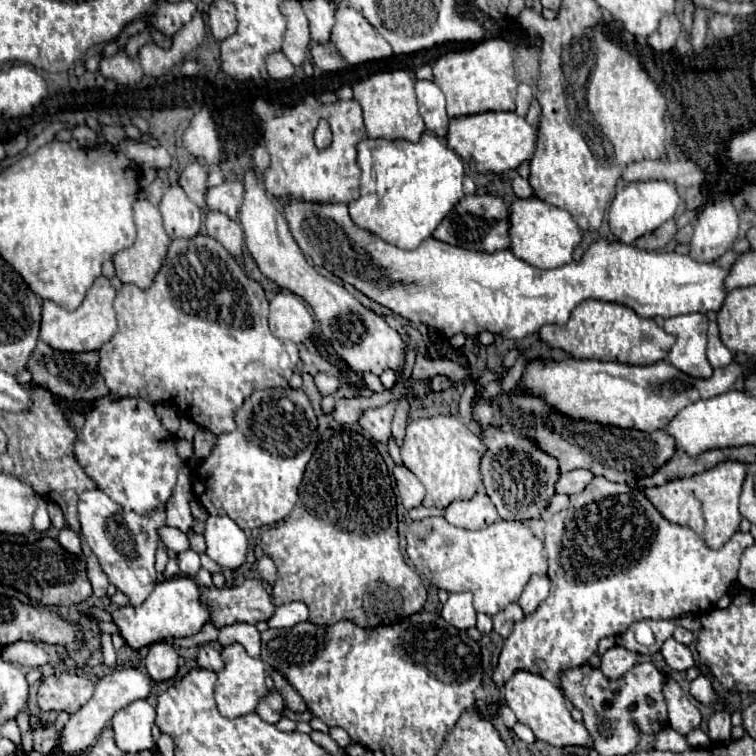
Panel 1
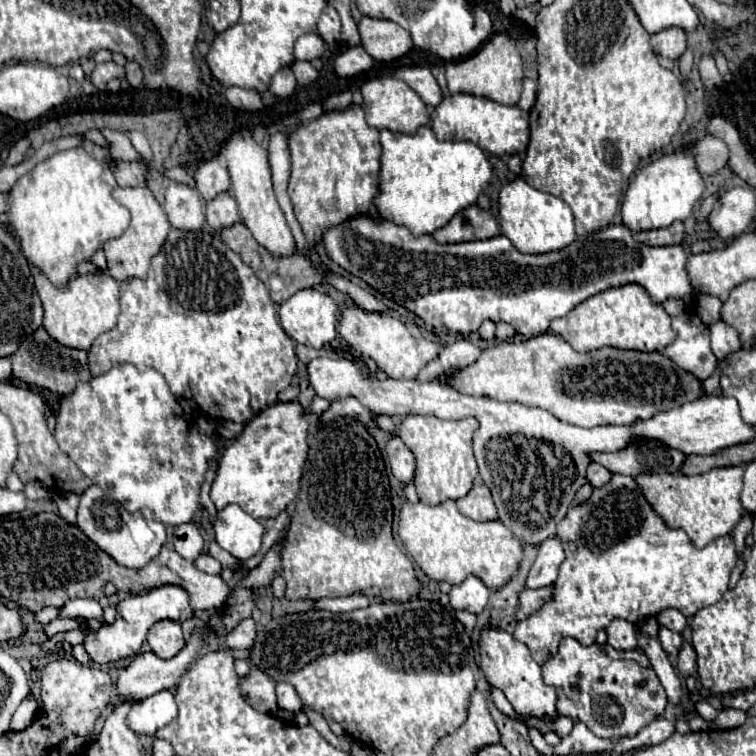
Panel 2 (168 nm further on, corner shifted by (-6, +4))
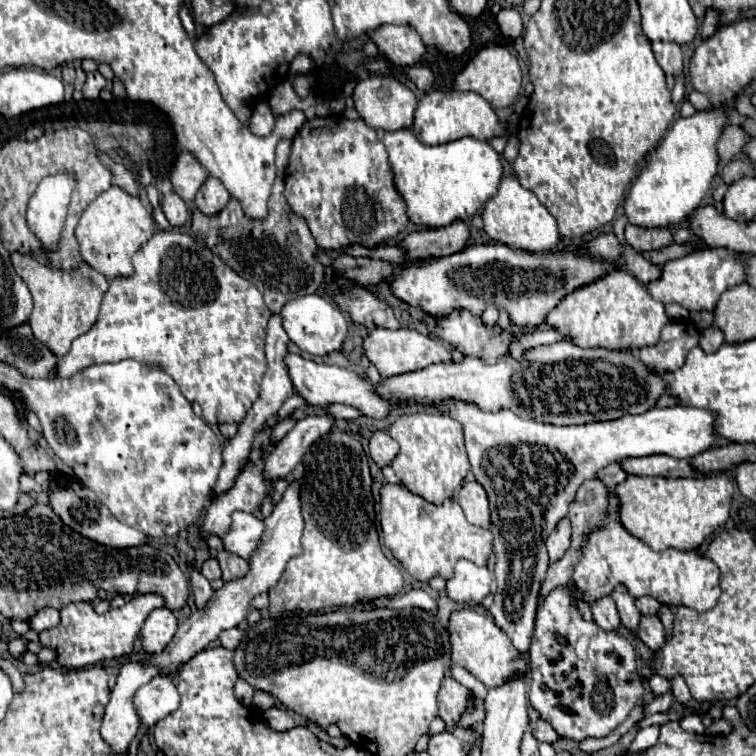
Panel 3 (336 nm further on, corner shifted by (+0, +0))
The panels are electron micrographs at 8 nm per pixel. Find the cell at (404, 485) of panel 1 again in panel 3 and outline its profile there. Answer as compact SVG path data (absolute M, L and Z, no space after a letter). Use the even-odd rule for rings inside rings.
M375 432L369 442L369 454L375 460L375 464L383 468L383 466L389 466L397 458L399 444L387 432Z

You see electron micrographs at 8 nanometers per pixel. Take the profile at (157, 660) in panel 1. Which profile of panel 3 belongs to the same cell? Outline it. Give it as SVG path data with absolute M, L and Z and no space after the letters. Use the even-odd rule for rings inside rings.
M167 608L153 610L141 628L141 642L145 652L161 654L165 646L173 640L175 632L177 632L177 620L173 612Z

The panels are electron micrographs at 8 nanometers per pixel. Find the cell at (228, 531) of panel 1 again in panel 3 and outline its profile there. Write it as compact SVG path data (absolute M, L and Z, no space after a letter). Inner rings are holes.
M233 512L231 528L221 538L221 542L223 542L225 550L247 560L251 556L251 552L257 548L261 534L263 534L263 520L259 520L253 514Z

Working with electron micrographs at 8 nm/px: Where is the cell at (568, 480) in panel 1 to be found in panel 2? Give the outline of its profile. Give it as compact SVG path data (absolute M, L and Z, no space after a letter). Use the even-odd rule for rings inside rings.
M593 462L593 464L587 468L587 480L589 480L589 484L593 484L595 488L605 486L611 478L613 478L613 474L611 474L605 466L601 466L601 464L595 464L595 462Z

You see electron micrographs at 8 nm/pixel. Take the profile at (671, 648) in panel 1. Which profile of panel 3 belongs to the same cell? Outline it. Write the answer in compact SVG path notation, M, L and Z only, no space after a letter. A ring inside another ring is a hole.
M641 616L639 624L639 638L651 648L651 650L661 650L665 646L665 632L663 624L657 616Z

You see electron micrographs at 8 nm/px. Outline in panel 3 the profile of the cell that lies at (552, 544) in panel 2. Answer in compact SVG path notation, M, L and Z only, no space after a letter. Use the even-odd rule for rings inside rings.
M567 518L557 524L557 528L549 534L545 544L547 544L551 564L553 564L553 560L561 560L561 556L565 556L565 552L569 550L569 544L571 544L571 524Z

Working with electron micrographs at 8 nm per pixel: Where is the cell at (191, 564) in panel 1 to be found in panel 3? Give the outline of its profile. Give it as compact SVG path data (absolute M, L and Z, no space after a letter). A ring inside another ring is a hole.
M209 558L203 566L201 566L201 574L207 578L207 580L215 580L215 578L221 578L221 570L219 570L219 564L215 558Z

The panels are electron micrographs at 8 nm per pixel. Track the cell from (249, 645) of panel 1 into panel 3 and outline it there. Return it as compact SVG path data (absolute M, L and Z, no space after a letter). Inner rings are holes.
M229 628L229 630L221 632L221 636L219 636L221 646L227 650L235 650L237 644L241 642L241 638L243 638L243 630L239 630L239 628Z

